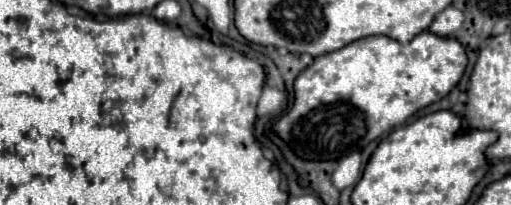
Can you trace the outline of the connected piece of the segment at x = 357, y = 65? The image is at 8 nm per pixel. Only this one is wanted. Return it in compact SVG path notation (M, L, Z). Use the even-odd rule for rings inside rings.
M421 32L411 42L401 44L387 36L367 36L335 52L317 56L313 64L295 78L293 106L273 122L271 130L303 160L339 160L341 156L351 154L367 146L371 140L391 132L393 126L401 126L409 116L425 106L447 96L461 80L465 66L465 50L455 38Z

